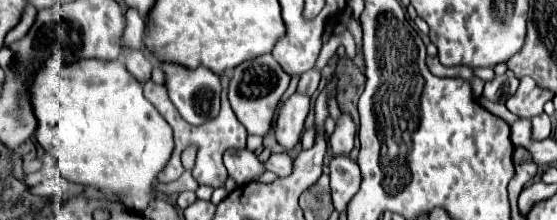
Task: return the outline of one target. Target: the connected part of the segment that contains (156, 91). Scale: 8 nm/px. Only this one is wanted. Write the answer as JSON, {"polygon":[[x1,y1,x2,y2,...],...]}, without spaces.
{"polygon":[[223,73,221,75,221,85,223,85,223,93,221,93,221,113,217,119,211,119,199,127,193,127,189,125,181,115,179,111,175,109,175,105,171,103,169,95,167,95,167,89,165,85,157,85,153,81,147,81,143,85,145,89,145,97,155,105,155,109,167,119,167,123,173,127,173,133,175,133,175,151,171,155,171,161,165,165,165,169,159,173,159,183,171,183,175,179,181,177,183,173,183,167,181,167,181,153,187,145,197,145,199,147,199,153,197,153,197,161,195,161,195,167,193,167,193,177,197,179,199,185,211,185,211,187,223,187,225,179,227,179,227,169,223,167,223,153,227,149,243,149,245,147,245,139,247,139,247,129,237,121,235,113,231,111,231,105,229,105,229,99,227,99,227,85,229,85,229,73]]}

